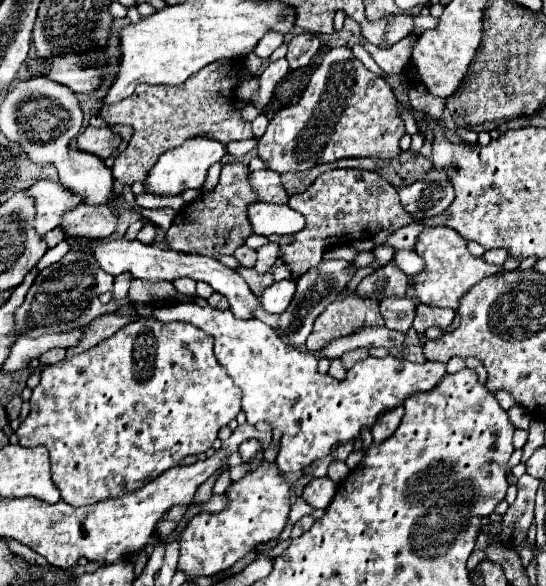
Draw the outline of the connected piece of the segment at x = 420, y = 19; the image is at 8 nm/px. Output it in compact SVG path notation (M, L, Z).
M415 16L415 34L421 34L423 30L435 28L439 22L439 18L435 16Z

